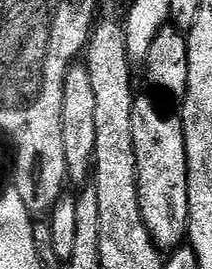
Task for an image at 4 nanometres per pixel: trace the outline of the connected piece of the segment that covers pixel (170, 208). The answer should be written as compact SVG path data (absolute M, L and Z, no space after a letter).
M149 96L136 98L133 113L133 149L137 157L137 189L141 217L160 252L170 253L187 239L189 197L183 120L162 115Z

